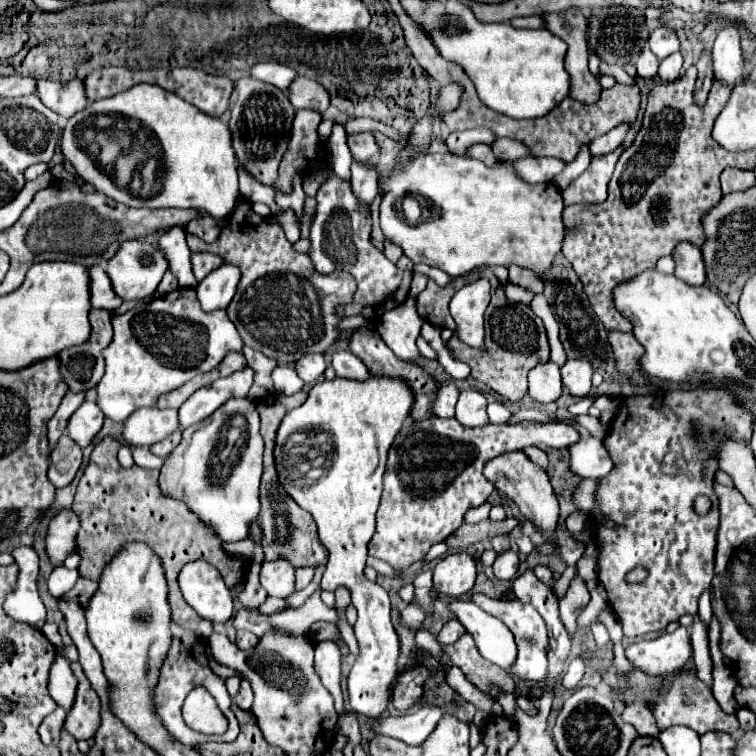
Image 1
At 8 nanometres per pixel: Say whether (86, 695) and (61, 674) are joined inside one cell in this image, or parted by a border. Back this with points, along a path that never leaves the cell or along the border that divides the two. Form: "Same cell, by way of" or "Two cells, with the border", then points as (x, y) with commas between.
Two cells, with the border (67, 711), (71, 710), (71, 708), (73, 707), (78, 684), (77, 679), (75, 678), (73, 671), (71, 670), (70, 663)

